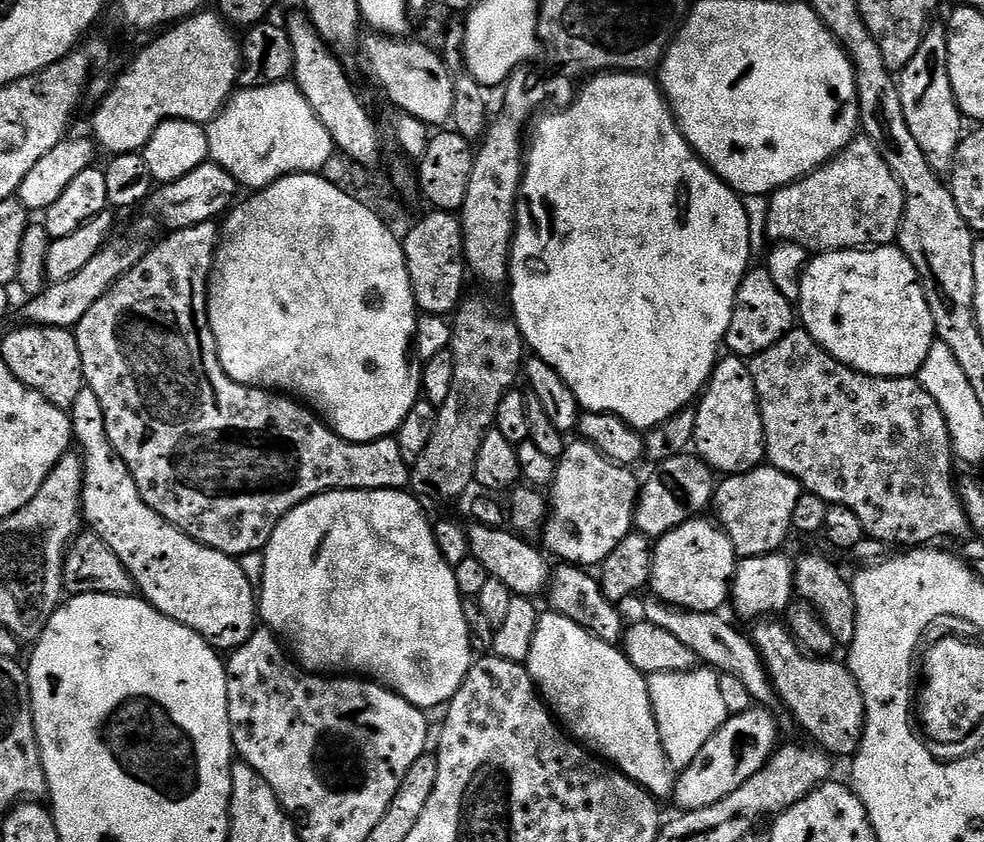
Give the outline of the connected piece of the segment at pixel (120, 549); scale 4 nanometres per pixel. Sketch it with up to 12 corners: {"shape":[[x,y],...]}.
{"shape":[[85,386],[84,519],[155,611],[228,654],[258,628],[239,559],[150,506]]}

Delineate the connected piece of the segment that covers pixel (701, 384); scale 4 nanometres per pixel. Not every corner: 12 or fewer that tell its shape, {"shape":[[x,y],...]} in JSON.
{"shape":[[659,83],[541,115],[525,345],[649,430],[703,393],[745,201]]}

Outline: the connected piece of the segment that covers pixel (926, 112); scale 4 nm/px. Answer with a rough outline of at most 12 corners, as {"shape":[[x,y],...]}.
{"shape":[[933,23],[898,73],[902,114],[947,173],[966,135],[948,30]]}

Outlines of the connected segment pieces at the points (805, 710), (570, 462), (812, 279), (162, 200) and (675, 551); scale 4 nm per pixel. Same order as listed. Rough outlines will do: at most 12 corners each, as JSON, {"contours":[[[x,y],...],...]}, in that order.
{"contours":[[[787,624],[750,635],[782,704],[833,758],[855,757],[864,699]],[[585,440],[556,465],[543,547],[599,566],[641,481]],[[899,246],[822,252],[799,323],[867,376],[912,378],[938,337]],[[207,162],[150,197],[165,229],[219,221],[235,178]],[[711,519],[655,541],[650,592],[688,612],[729,603],[738,557]]]}

